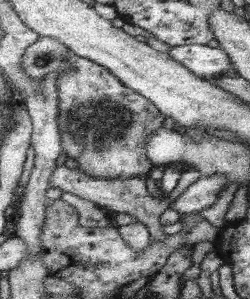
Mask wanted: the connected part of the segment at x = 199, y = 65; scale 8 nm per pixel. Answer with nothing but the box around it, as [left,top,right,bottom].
[169,43,234,78]

